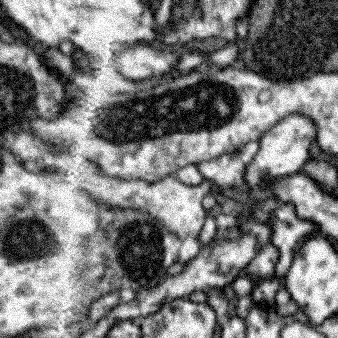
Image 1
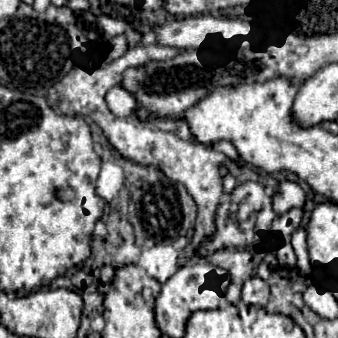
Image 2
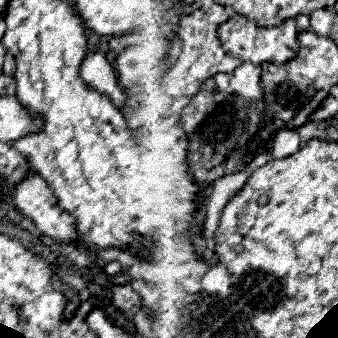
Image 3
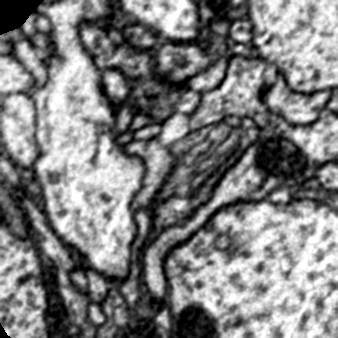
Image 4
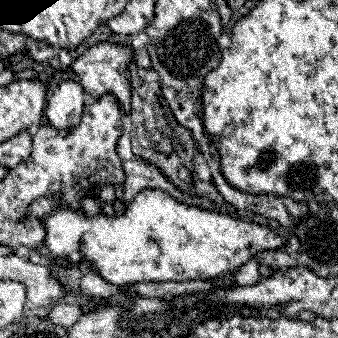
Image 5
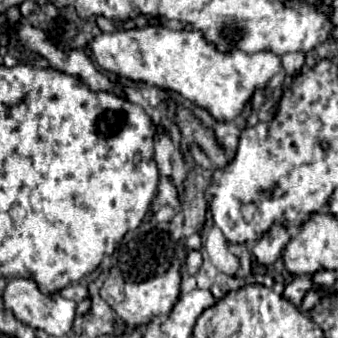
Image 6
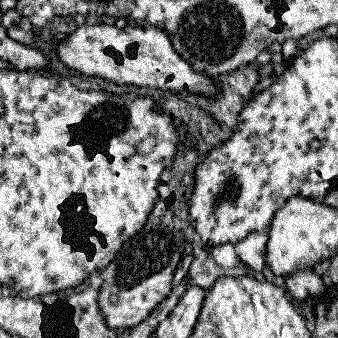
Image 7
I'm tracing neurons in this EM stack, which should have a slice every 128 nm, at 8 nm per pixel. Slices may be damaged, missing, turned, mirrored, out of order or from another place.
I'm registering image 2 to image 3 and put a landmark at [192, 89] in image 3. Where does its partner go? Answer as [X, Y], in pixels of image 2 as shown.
[202, 216]

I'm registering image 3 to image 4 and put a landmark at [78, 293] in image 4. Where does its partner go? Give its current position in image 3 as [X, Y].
[133, 306]

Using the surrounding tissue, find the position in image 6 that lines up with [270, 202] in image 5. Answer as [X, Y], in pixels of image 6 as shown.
[103, 88]

